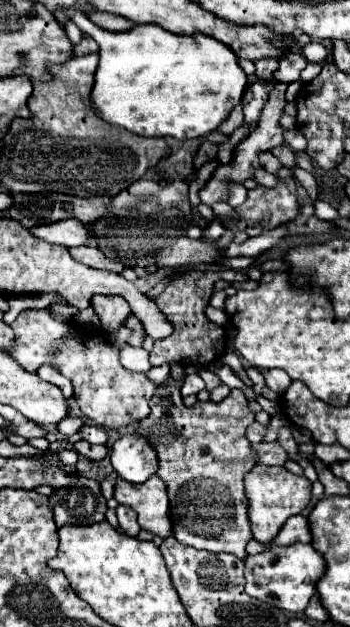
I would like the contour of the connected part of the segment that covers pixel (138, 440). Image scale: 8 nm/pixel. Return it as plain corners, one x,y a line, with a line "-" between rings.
123,435
111,447
111,463
117,475
129,483
145,483
157,473
157,455
145,437

